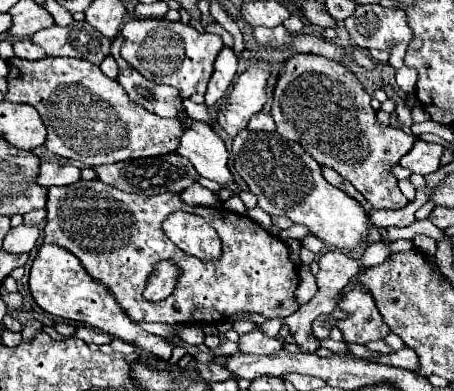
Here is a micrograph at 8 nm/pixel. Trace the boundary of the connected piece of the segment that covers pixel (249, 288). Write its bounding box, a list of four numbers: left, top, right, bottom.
[44,179,300,325]

